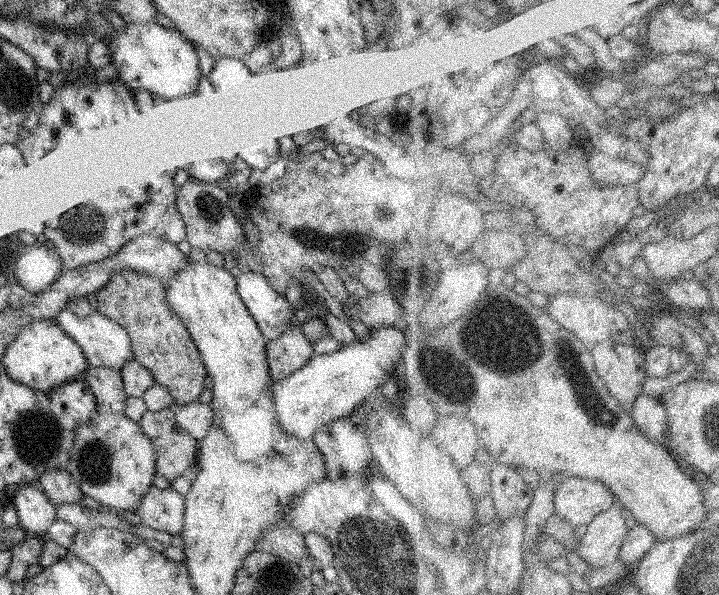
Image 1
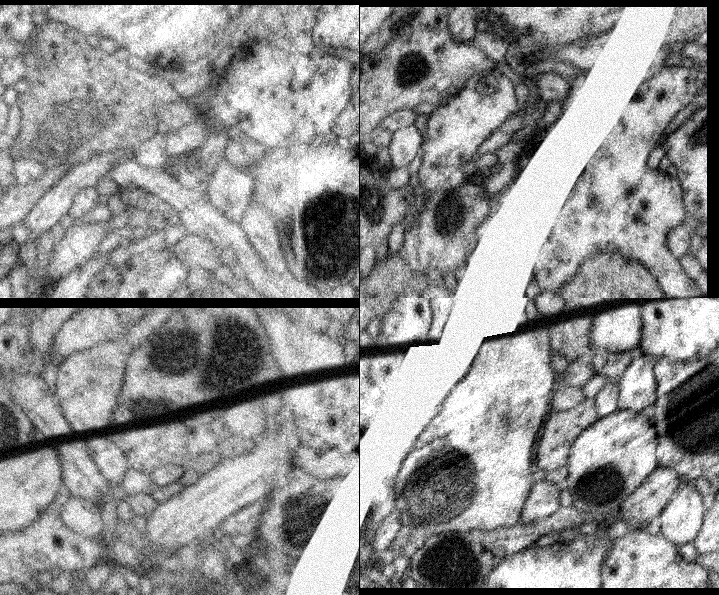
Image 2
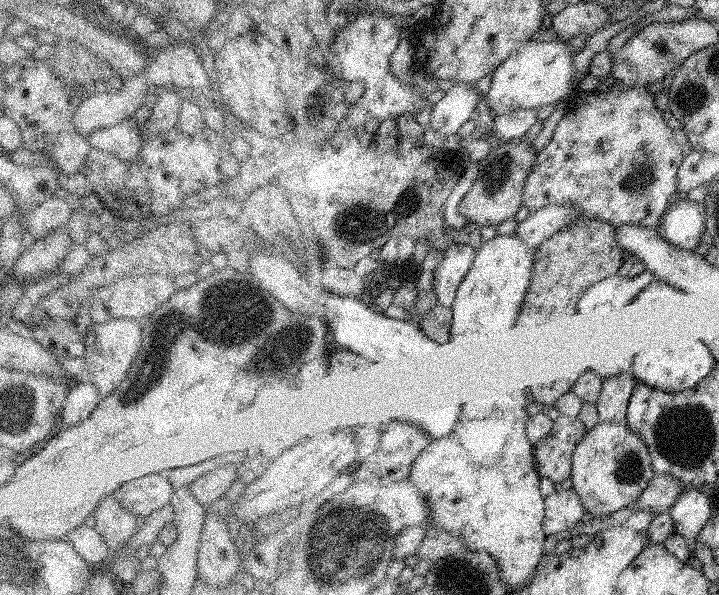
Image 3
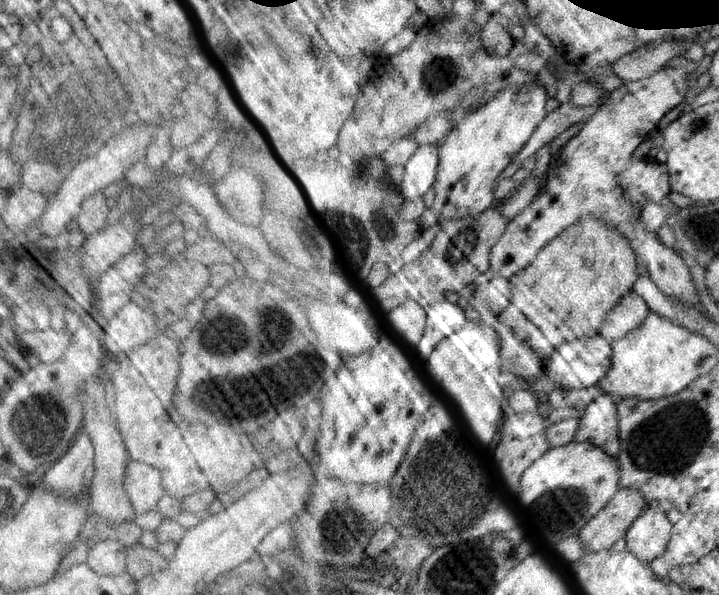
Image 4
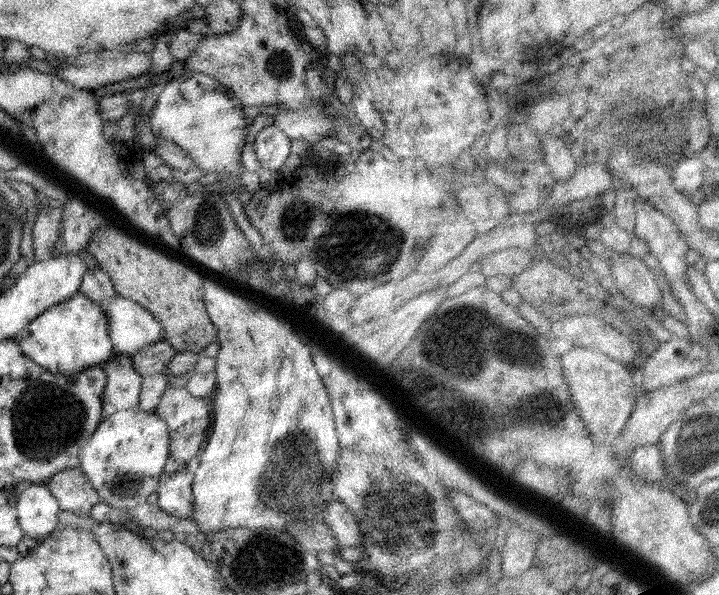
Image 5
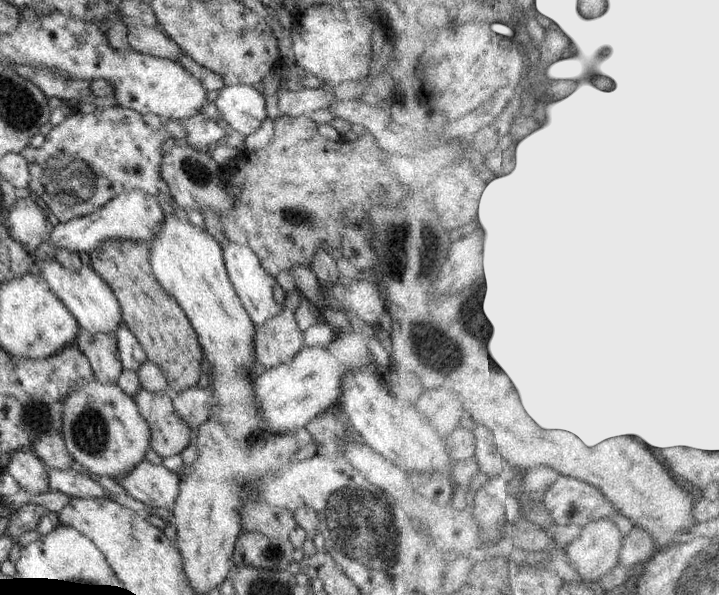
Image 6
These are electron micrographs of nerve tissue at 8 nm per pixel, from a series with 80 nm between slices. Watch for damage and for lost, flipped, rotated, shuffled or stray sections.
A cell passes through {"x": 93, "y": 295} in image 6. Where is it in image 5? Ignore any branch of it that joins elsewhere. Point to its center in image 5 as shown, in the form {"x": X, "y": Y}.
{"x": 131, "y": 331}

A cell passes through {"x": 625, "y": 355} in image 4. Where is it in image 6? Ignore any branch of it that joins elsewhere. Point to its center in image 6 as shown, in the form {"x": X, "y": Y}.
{"x": 26, "y": 319}

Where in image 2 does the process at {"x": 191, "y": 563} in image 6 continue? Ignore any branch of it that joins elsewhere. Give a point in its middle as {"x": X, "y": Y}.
{"x": 467, "y": 471}

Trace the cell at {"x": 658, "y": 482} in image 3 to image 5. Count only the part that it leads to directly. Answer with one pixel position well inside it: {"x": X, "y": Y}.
{"x": 67, "y": 487}

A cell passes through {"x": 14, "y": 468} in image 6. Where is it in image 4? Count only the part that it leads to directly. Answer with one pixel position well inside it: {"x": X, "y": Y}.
{"x": 650, "y": 536}

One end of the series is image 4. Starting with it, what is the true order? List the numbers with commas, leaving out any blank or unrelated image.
4, 2, 5, 3, 1, 6

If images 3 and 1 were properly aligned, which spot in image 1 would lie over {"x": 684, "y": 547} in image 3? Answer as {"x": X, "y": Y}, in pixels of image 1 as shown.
{"x": 44, "y": 553}

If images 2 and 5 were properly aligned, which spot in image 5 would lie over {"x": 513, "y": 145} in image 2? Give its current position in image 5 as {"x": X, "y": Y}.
{"x": 152, "y": 163}

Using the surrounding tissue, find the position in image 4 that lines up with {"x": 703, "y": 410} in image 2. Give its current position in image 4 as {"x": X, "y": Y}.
{"x": 671, "y": 438}

